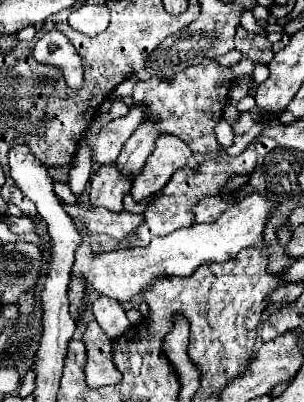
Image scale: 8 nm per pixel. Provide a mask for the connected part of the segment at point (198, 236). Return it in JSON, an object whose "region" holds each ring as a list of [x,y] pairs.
{"region":[[[252,194],[248,200],[232,206],[212,224],[194,224],[192,228],[174,230],[168,236],[152,240],[146,248],[122,248],[96,254],[84,240],[76,250],[76,266],[72,268],[72,280],[82,280],[86,288],[96,292],[110,292],[110,298],[118,302],[130,302],[136,294],[152,286],[164,276],[188,276],[200,264],[224,262],[236,256],[246,246],[262,244],[262,232],[268,214],[274,210],[274,202],[262,194]]]}

